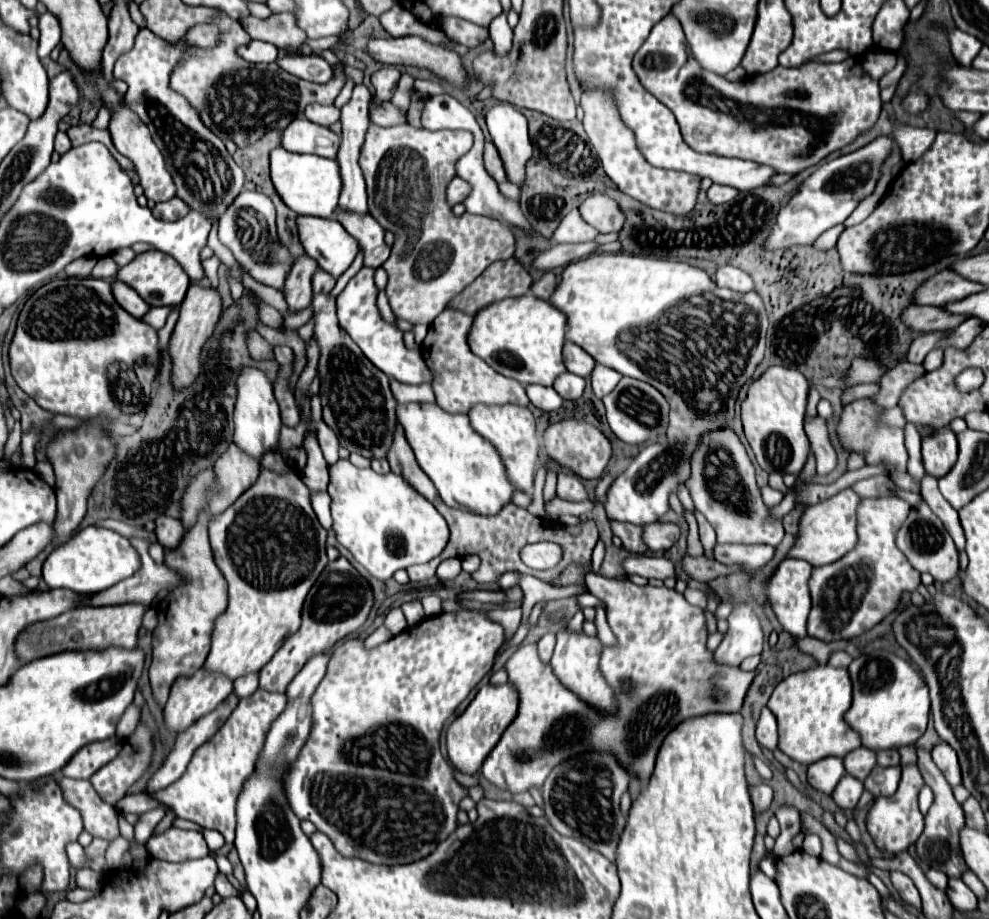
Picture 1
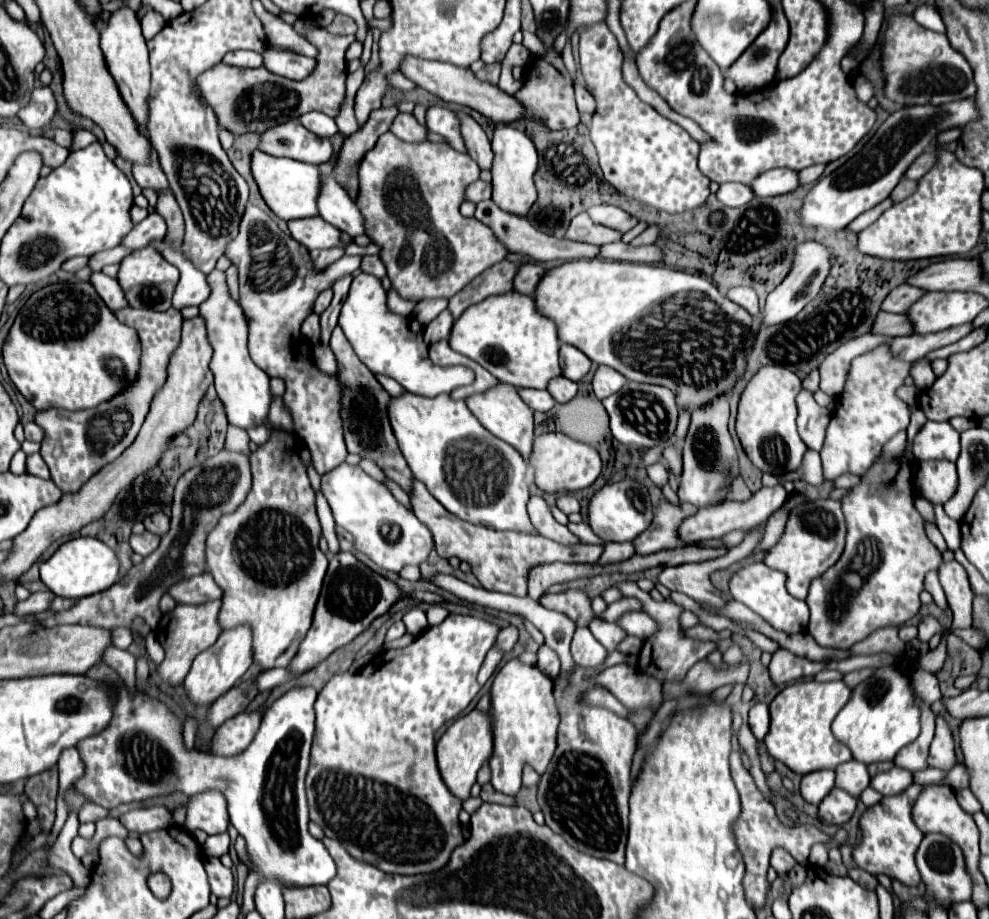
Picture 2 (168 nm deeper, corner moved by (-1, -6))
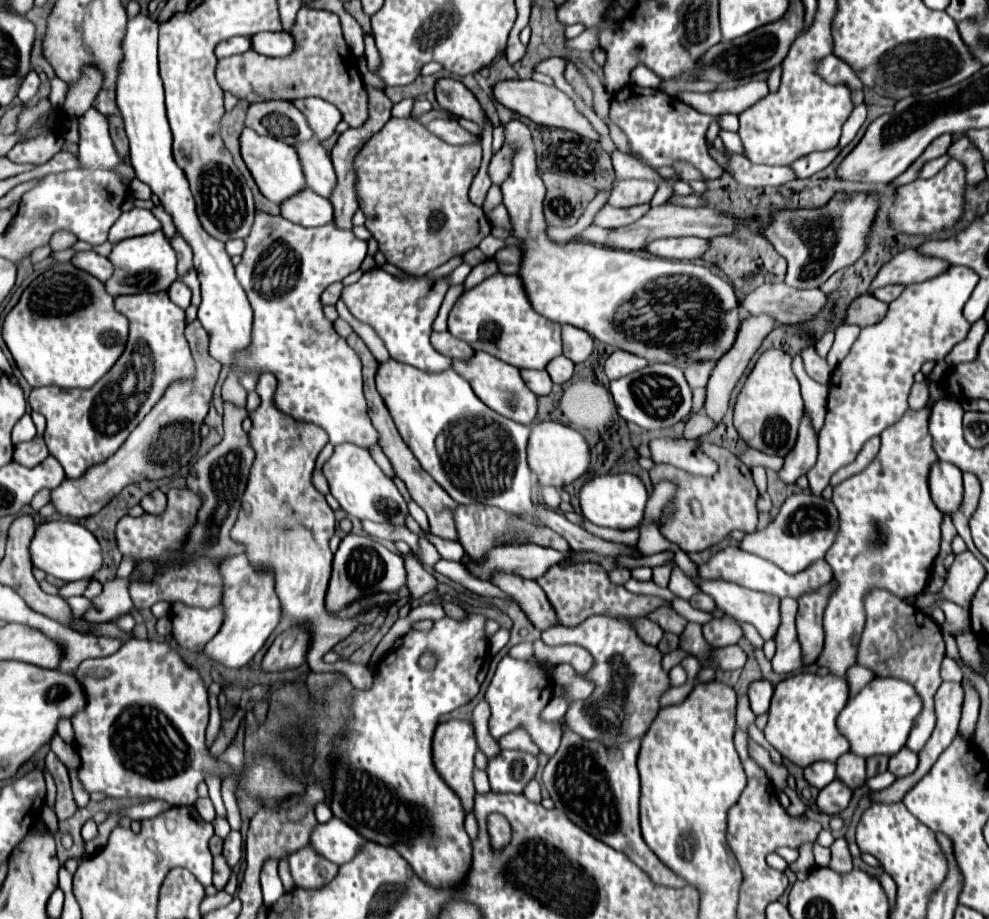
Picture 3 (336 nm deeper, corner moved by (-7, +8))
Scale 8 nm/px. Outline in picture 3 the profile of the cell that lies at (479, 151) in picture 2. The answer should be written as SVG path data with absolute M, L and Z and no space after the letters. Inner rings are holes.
M443 78L435 84L435 94L437 94L437 102L445 110L455 114L457 118L467 118L467 120L475 122L481 128L481 132L485 130L487 114L481 108L481 104L477 102L477 98L461 82Z

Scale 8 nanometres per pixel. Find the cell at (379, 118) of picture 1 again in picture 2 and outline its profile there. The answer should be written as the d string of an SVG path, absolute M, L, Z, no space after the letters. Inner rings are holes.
M397 114L391 126L391 132L405 142L425 142L427 140L427 128L421 126L413 114Z

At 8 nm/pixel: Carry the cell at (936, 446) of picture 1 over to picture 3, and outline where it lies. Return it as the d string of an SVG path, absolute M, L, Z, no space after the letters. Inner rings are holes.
M937 460L931 464L929 472L929 490L935 506L951 514L959 508L961 496L963 496L963 472L959 466L951 462Z

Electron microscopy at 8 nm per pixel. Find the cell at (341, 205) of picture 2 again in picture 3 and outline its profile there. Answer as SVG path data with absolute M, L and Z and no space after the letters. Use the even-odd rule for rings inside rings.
M313 140L313 142L301 142L301 146L295 146L301 154L301 164L305 166L305 180L307 186L317 192L323 198L331 198L335 186L337 186L337 176L333 170L333 162L325 148Z

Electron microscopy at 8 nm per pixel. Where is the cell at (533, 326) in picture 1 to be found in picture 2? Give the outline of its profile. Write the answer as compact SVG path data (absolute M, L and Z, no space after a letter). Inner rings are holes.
M515 290L503 296L489 296L475 304L475 308L467 308L467 312L455 320L449 344L455 352L483 364L487 372L515 388L547 388L547 382L561 374L555 324L535 310L531 296Z

